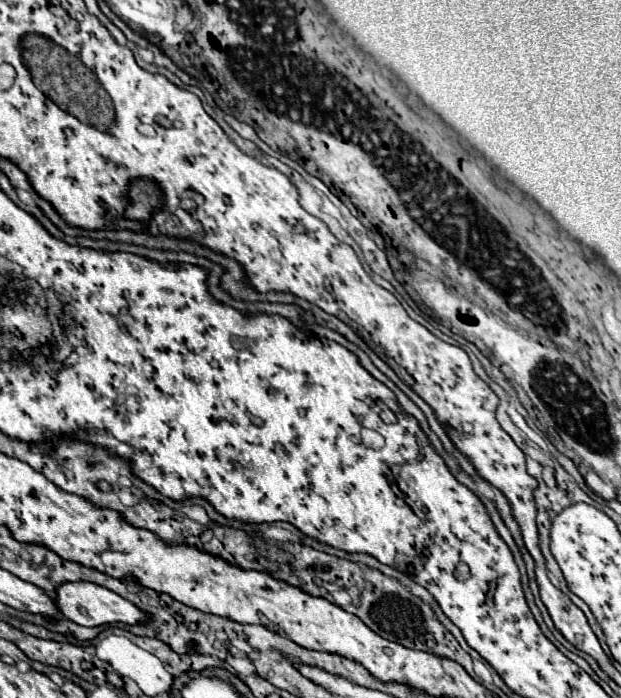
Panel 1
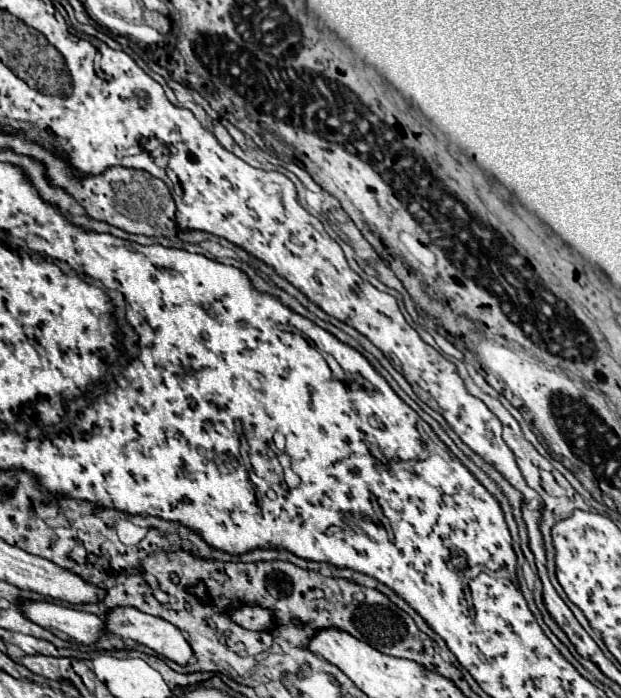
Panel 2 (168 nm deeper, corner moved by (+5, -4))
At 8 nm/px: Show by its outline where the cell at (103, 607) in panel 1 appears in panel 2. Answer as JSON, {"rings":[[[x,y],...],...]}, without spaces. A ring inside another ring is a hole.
{"rings":[[[110,608],[104,614],[104,626],[106,626],[106,632],[122,636],[122,638],[132,638],[132,640],[152,648],[160,656],[166,656],[166,658],[170,658],[170,660],[174,660],[174,662],[178,662],[182,666],[188,664],[190,658],[192,658],[192,648],[186,642],[186,638],[180,634],[178,628],[174,628],[170,622],[166,622],[162,618],[138,612],[136,608]]]}

